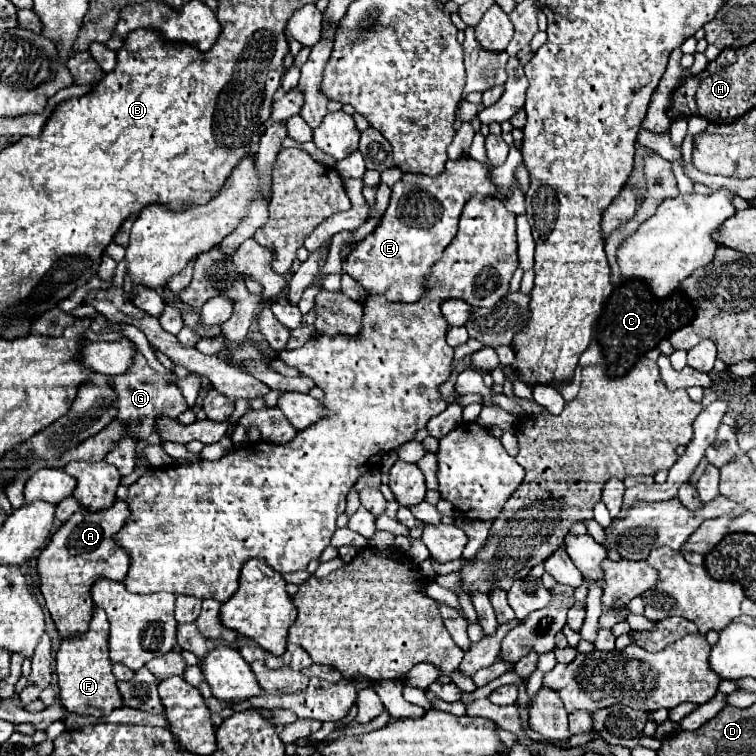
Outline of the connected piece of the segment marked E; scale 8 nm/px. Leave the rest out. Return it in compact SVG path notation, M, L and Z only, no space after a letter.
M472 157L446 161L444 171L434 179L428 175L404 173L392 187L390 205L378 227L344 259L344 273L358 281L368 295L386 295L394 301L416 303L424 295L424 279L430 273L430 267L452 243L458 229L458 217L474 195L504 199L490 179L488 165L474 161Z

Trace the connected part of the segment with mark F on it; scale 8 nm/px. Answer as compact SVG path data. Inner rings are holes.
M94 609L88 633L74 639L64 639L58 649L56 675L60 687L60 703L70 713L102 719L108 717L114 709L124 707L116 679L112 675L112 663L108 659L108 627L110 623L106 613Z

